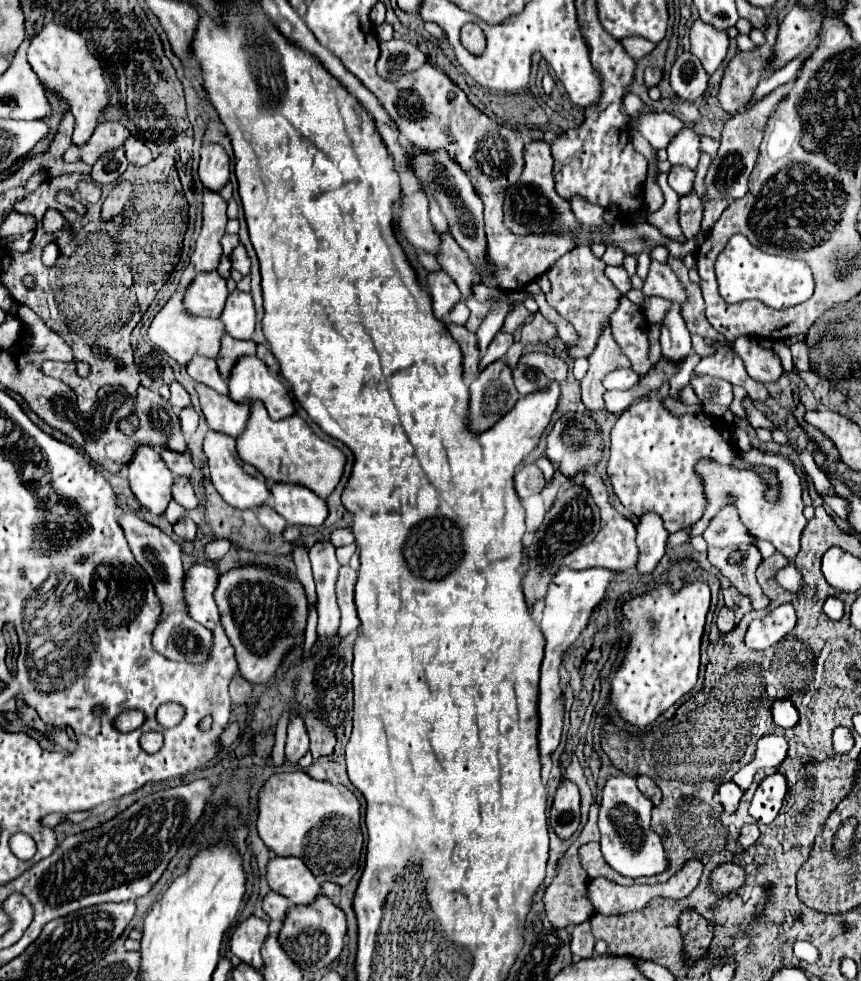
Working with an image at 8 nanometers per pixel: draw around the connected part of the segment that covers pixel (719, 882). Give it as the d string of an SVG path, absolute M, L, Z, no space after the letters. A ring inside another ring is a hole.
M725 862L725 864L719 864L713 872L711 872L711 878L709 878L709 888L711 892L715 892L717 896L725 896L725 894L731 894L735 892L737 888L741 888L745 884L745 878L747 878L747 872L743 866L735 864L735 862Z

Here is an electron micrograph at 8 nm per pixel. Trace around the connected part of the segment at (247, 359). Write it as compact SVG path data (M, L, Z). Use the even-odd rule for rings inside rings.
M243 356L241 360L237 360L237 366L233 366L233 372L229 374L229 396L235 402L261 400L273 420L287 418L287 416L291 416L295 412L293 398L287 394L287 388L283 386L283 382L279 378L271 376L267 366L257 356Z

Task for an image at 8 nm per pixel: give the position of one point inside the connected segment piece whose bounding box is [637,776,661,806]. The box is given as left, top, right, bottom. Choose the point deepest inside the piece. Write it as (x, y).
(648, 788)

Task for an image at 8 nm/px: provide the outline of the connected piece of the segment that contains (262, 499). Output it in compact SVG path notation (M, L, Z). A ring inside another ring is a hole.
M207 432L205 442L203 442L203 452L207 456L207 466L211 472L211 482L215 486L215 490L221 494L221 498L235 506L235 508L255 508L261 506L269 500L269 488L267 488L267 480L261 476L261 472L257 472L253 466L249 466L247 462L243 462L237 456L235 450L235 438L233 436L225 436L221 432Z

